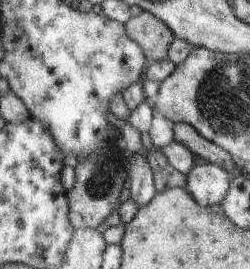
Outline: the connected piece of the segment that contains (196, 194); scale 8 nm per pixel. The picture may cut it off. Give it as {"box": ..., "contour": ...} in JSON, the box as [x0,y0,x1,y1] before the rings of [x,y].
{"box":[186,163,233,205],"contour":[[[211,163],[194,165],[186,176],[186,191],[198,205],[220,205],[227,195],[233,174]]]}

